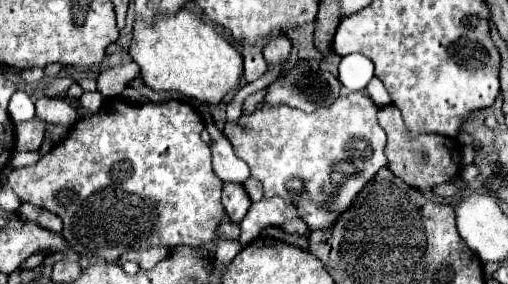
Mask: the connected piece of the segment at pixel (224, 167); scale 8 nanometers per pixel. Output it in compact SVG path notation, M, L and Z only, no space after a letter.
M205 123L205 129L211 135L211 151L213 151L213 171L215 175L225 181L225 183L245 183L249 177L249 167L239 161L239 157L235 155L231 143L227 141L227 137L213 125L213 123Z

